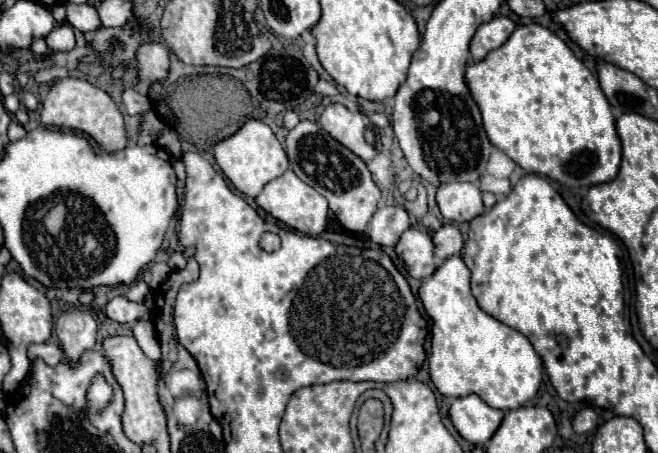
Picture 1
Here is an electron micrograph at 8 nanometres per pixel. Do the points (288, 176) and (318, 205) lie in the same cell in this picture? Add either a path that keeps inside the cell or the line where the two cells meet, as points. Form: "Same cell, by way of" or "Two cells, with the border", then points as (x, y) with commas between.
Same cell, by way of (318, 200)

